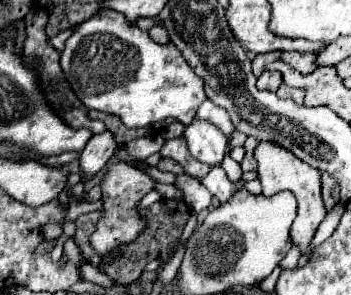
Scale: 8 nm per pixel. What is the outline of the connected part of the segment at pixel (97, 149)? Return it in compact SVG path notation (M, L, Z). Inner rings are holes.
M109 131L101 135L93 135L85 149L81 151L81 173L87 181L91 181L103 167L105 163L115 155L117 143Z

